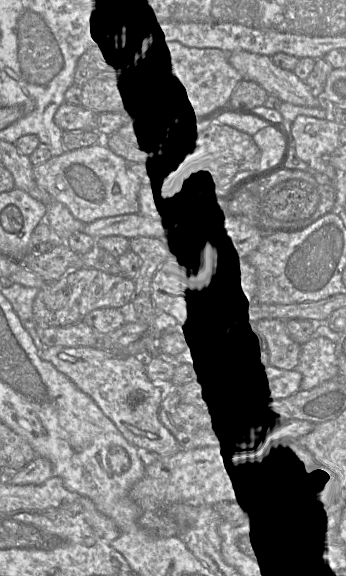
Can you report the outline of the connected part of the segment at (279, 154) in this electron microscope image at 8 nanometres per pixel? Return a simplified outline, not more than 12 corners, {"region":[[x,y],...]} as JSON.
{"region":[[273,125],[253,138],[261,151],[258,169],[268,171],[282,162],[288,138]]}

